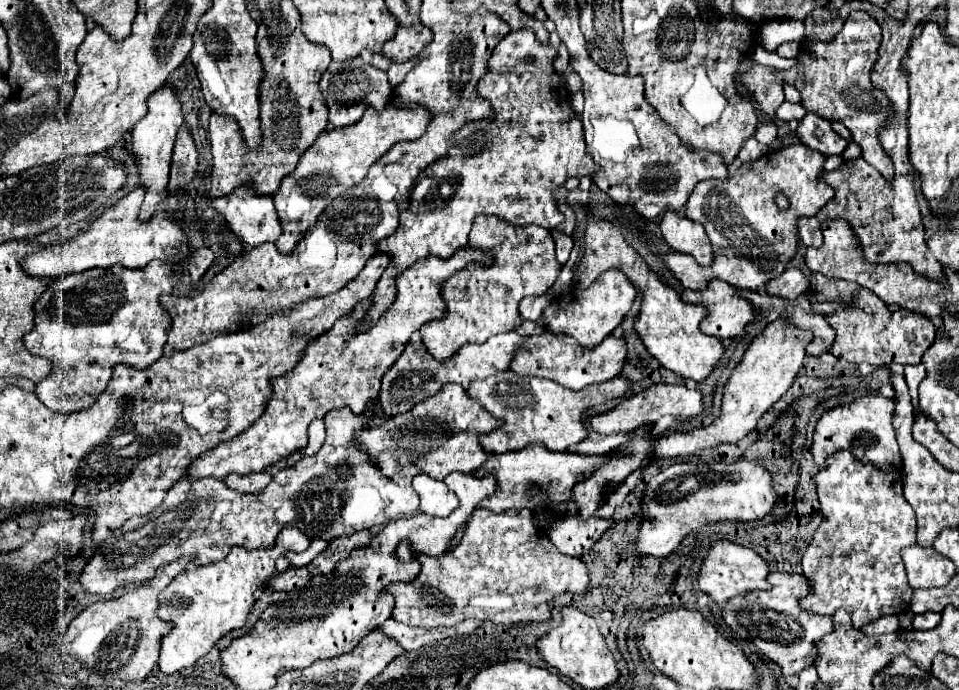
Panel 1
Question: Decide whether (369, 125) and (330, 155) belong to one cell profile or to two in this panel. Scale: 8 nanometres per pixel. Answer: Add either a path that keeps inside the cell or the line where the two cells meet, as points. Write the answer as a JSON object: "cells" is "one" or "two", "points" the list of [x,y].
{"cells":"one","points":[[329,154]]}

